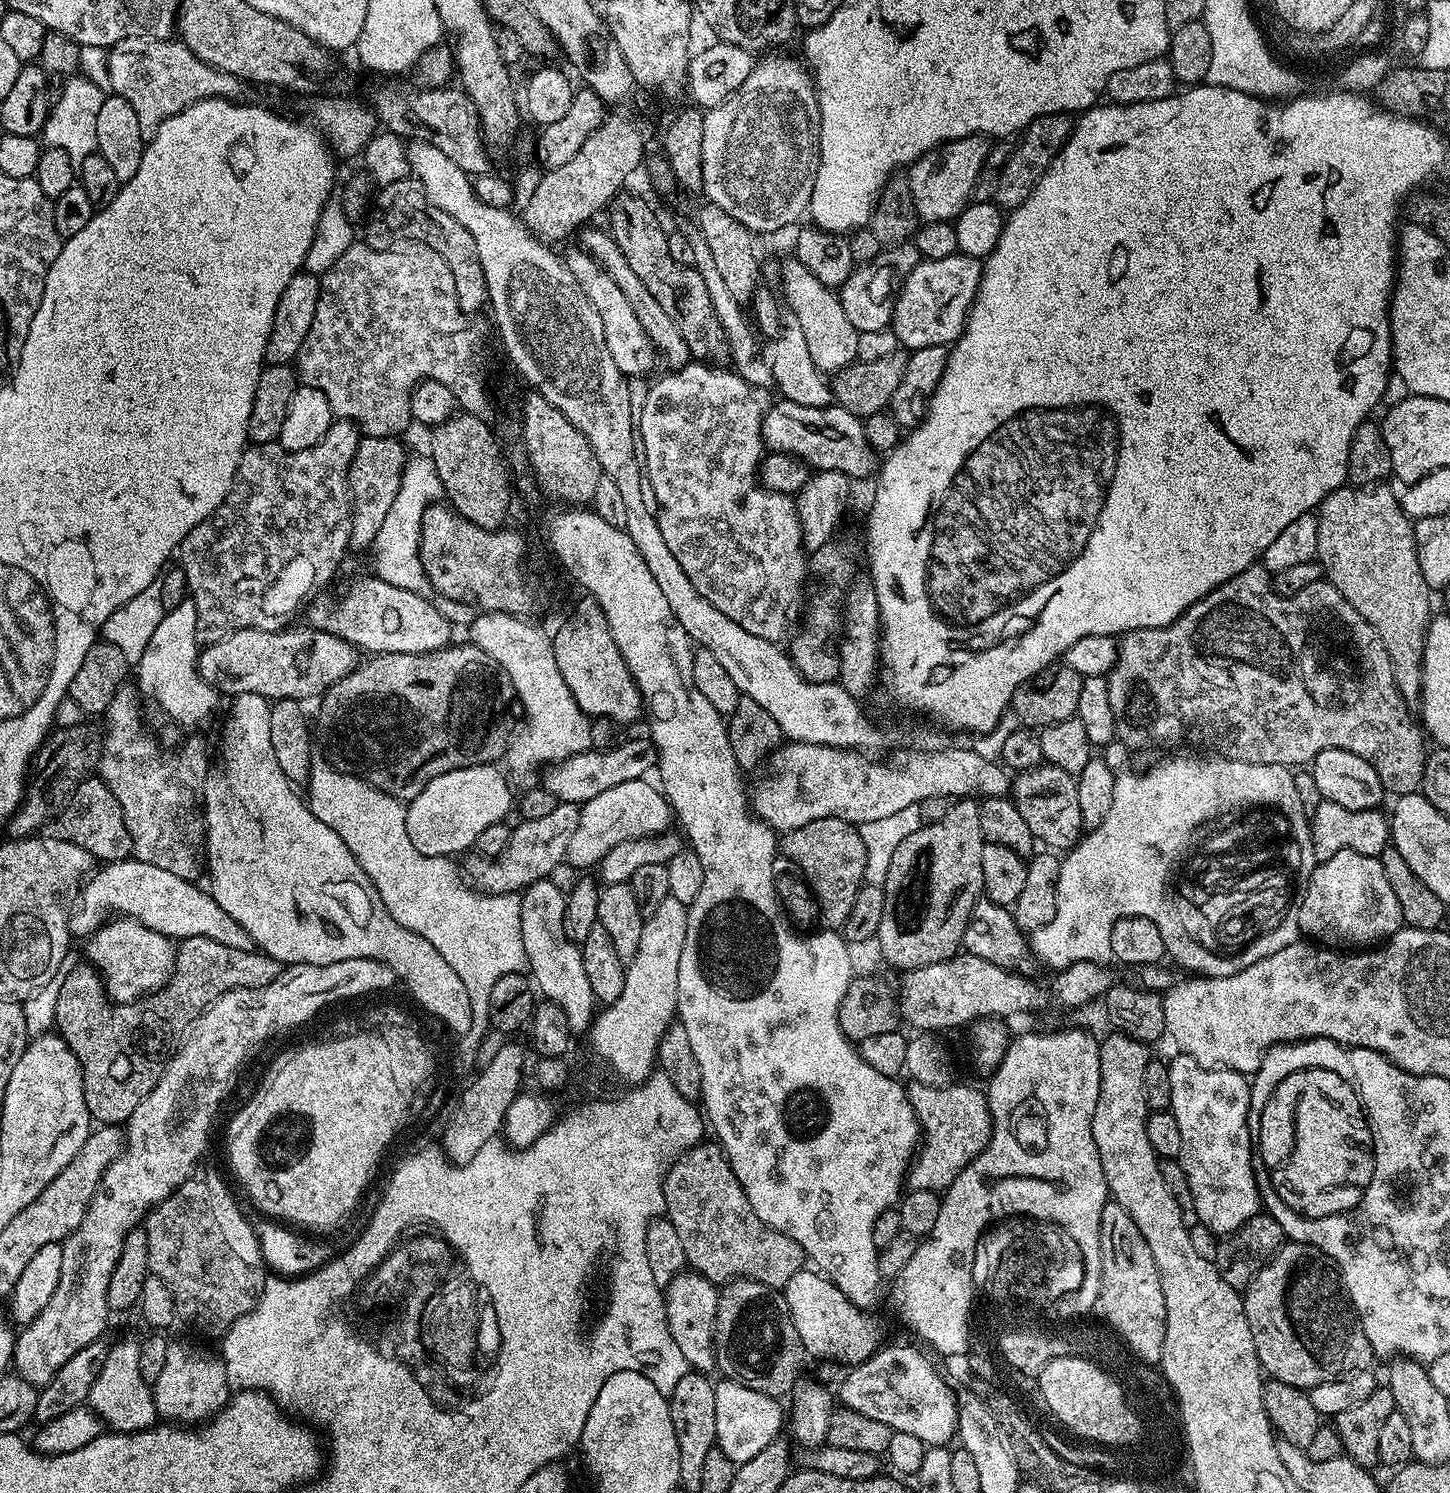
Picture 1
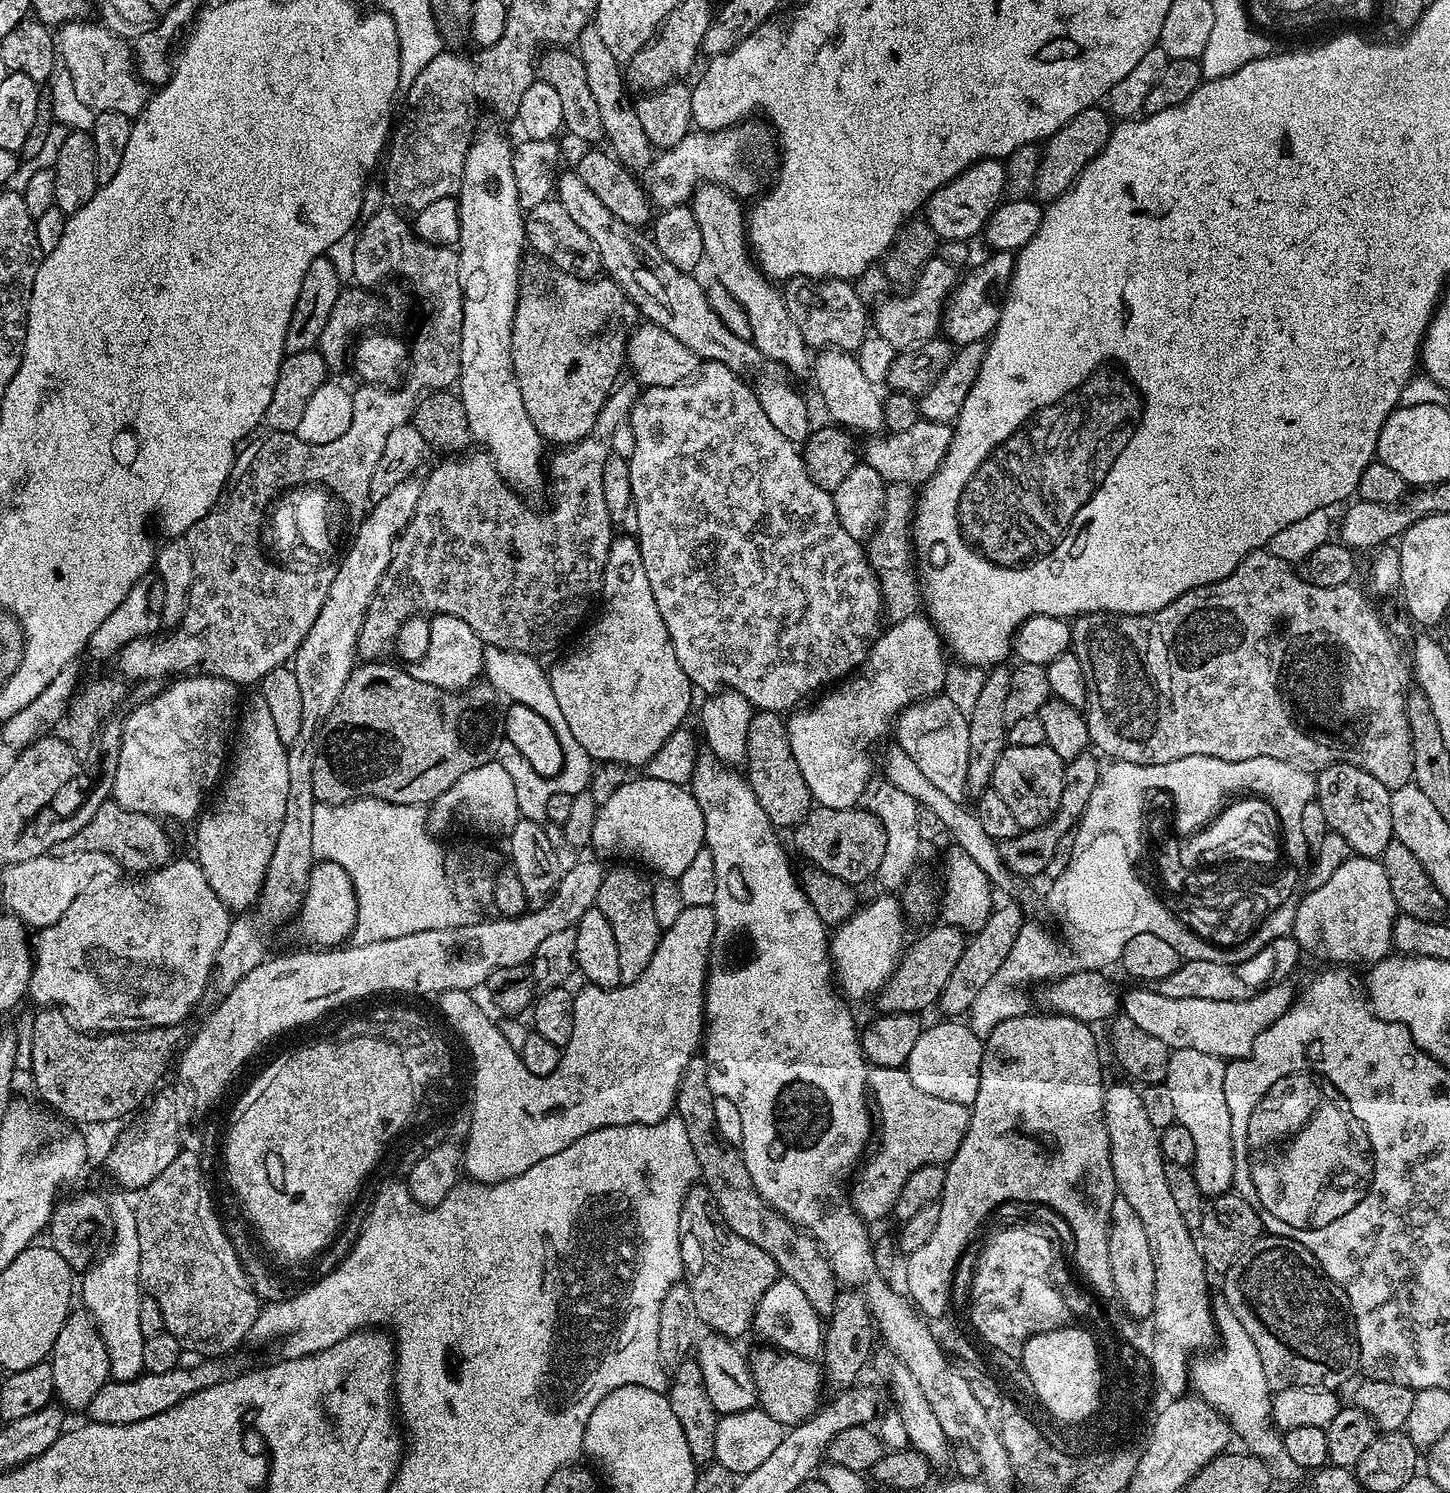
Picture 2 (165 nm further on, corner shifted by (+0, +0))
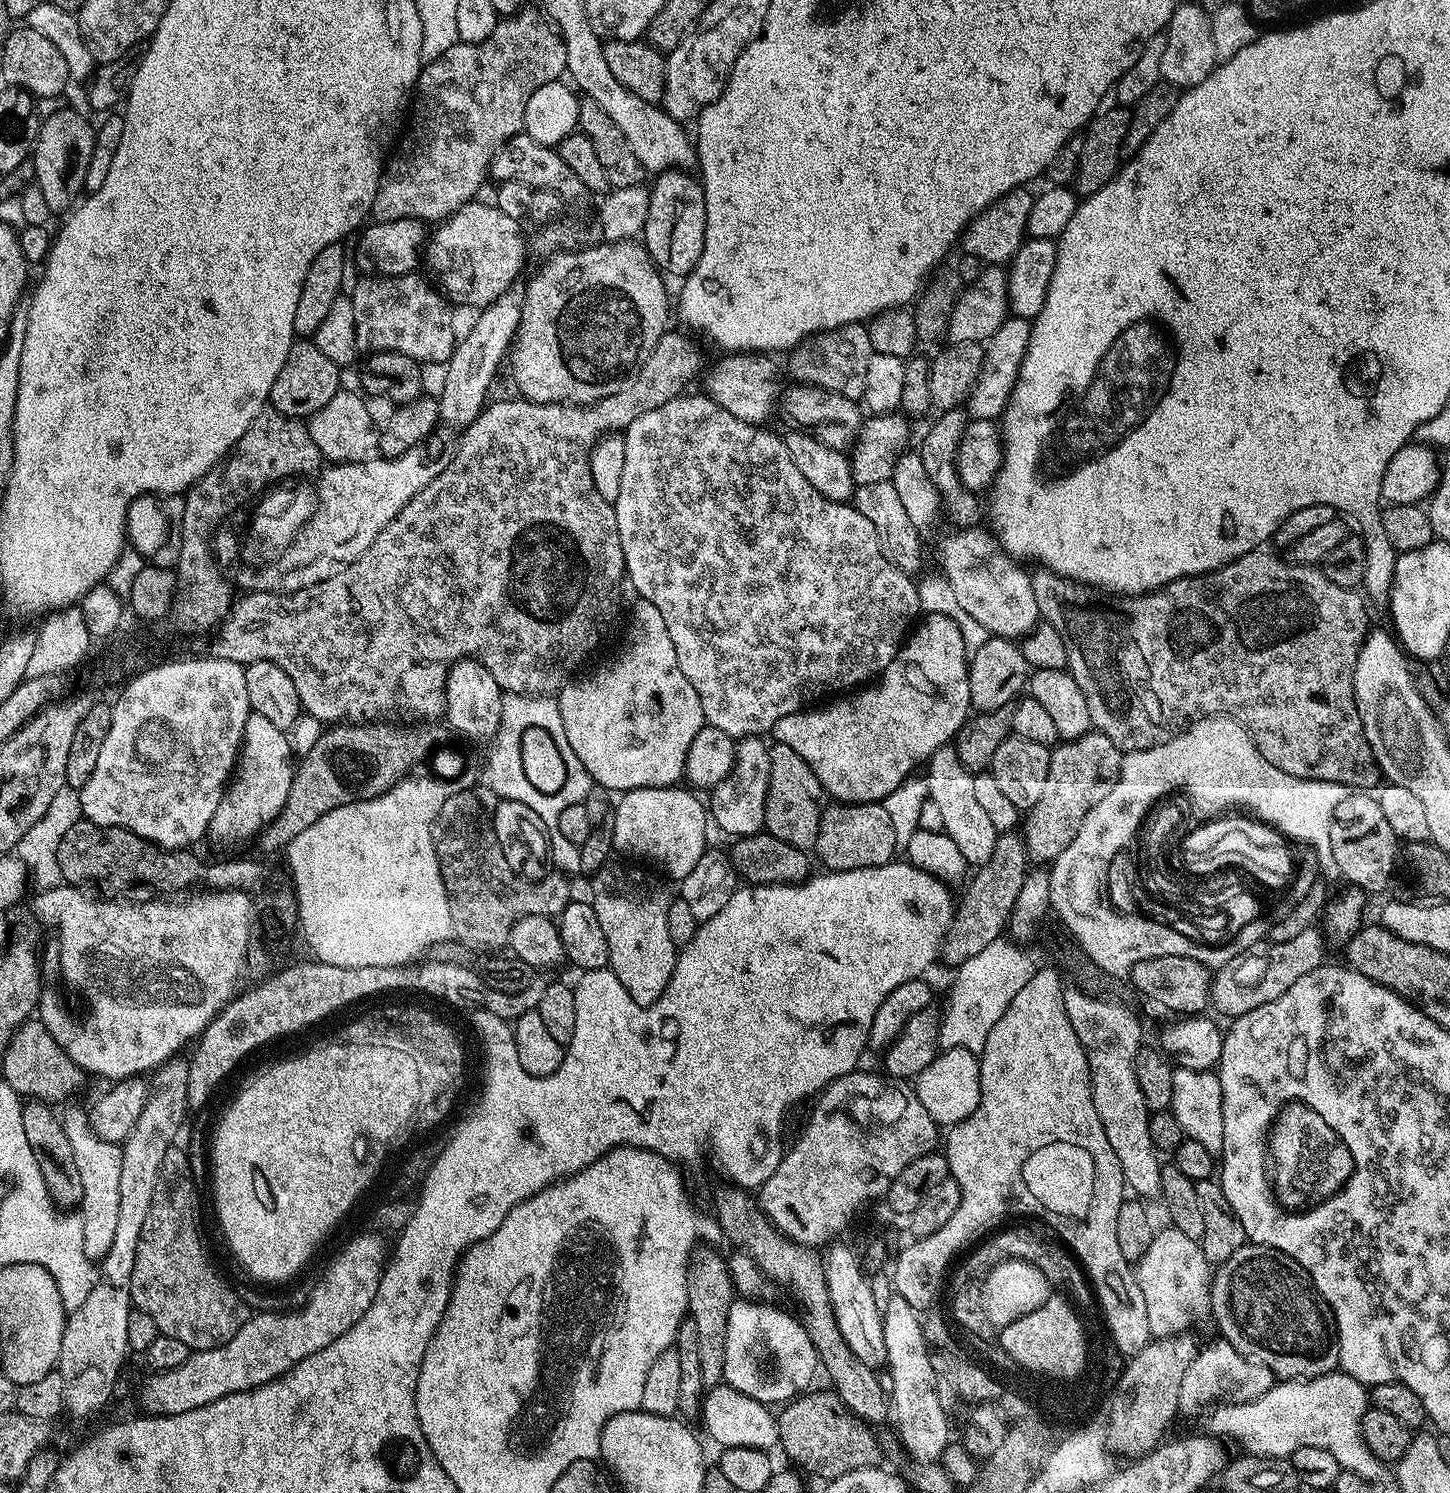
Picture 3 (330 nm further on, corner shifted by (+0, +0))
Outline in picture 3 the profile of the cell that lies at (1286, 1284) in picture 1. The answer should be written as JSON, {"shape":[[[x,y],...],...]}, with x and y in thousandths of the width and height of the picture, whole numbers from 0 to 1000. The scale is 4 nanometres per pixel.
{"shape":[[[859,832],[854,837],[851,837],[851,840],[848,840],[848,843],[841,847],[840,857],[838,858],[837,862],[835,863],[836,875],[834,877],[835,883],[839,883],[839,887],[841,889],[841,894],[854,902],[855,905],[863,908],[864,911],[869,912],[877,918],[878,922],[886,924],[901,924],[906,922],[913,922],[915,919],[922,918],[924,913],[924,904],[921,902],[921,894],[920,891],[920,884],[917,881],[917,877],[914,871],[910,868],[910,865],[905,861],[905,857],[902,855],[902,853],[899,851],[899,849],[892,843],[890,843],[890,840],[887,840],[881,836],[877,836],[872,833],[864,833]]]}

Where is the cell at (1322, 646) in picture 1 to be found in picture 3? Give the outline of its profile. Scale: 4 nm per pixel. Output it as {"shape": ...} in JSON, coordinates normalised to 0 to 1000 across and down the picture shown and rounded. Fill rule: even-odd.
{"shape":[[[874,368],[860,370],[859,372],[854,372],[853,375],[843,378],[836,383],[830,383],[828,386],[816,386],[812,388],[808,388],[806,391],[803,391],[796,397],[790,397],[786,399],[765,398],[755,392],[748,392],[741,388],[734,388],[732,390],[732,386],[729,383],[723,382],[711,384],[712,395],[717,407],[718,413],[724,419],[727,419],[727,422],[730,422],[735,433],[737,441],[735,447],[739,450],[741,457],[743,457],[743,462],[746,462],[746,466],[749,468],[753,488],[763,492],[763,494],[766,494],[766,497],[768,497],[768,500],[771,500],[773,504],[787,504],[791,501],[803,498],[808,493],[810,493],[820,484],[821,481],[826,478],[841,478],[847,480],[849,482],[853,482],[866,497],[870,508],[873,508],[873,510],[876,510],[887,518],[899,522],[914,522],[918,525],[926,525],[932,529],[948,528],[953,522],[952,514],[949,512],[949,506],[943,496],[942,482],[941,480],[941,482],[938,480],[939,475],[934,468],[932,459],[932,449],[935,448],[935,439],[938,437],[938,433],[942,425],[941,419],[943,415],[940,410],[941,403],[937,396],[926,394],[917,390],[910,380],[889,377],[888,374],[882,375],[881,373],[872,369]],[[775,405],[778,405],[778,407],[781,407],[781,405],[783,407],[788,406],[790,415],[781,415]]]}

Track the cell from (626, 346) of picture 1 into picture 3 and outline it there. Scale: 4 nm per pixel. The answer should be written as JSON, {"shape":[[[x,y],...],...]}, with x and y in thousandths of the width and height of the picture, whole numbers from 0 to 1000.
{"shape":[[[508,236],[508,237],[502,237],[499,239],[500,241],[497,241],[491,246],[491,250],[488,252],[488,260],[487,260],[487,265],[492,268],[495,272],[498,272],[498,275],[503,275],[503,277],[506,277],[506,280],[510,280],[513,283],[517,283],[518,284],[528,285],[528,282],[532,277],[534,271],[538,264],[539,264],[539,260],[538,263],[538,252],[537,251],[536,245],[532,242],[533,241],[530,238],[528,236]]]}

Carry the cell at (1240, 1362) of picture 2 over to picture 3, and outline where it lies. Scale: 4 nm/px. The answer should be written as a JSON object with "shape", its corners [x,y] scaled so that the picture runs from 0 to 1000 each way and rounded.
{"shape":[[[803,821],[803,823],[798,825],[794,829],[793,835],[790,840],[783,847],[782,857],[786,861],[788,869],[790,872],[790,885],[792,886],[792,893],[795,896],[807,895],[814,892],[820,891],[819,884],[824,881],[834,881],[836,875],[836,866],[834,863],[837,860],[837,849],[834,847],[832,840],[828,837],[827,831],[821,829],[815,827],[815,824]]]}

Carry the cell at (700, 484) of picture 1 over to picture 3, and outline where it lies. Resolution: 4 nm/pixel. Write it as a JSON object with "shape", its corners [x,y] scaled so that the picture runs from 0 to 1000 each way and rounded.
{"shape":[[[483,264],[483,265],[474,265],[466,265],[462,269],[454,272],[452,275],[446,275],[446,277],[443,277],[443,280],[437,280],[437,283],[434,283],[432,287],[430,287],[429,291],[432,296],[432,310],[429,314],[429,326],[426,328],[426,334],[423,340],[426,347],[426,360],[429,363],[430,382],[434,391],[436,388],[437,392],[439,393],[439,397],[438,399],[441,401],[451,403],[451,406],[454,406],[457,414],[459,414],[459,422],[462,422],[462,430],[465,430],[465,438],[468,438],[468,446],[470,446],[470,451],[473,451],[473,454],[476,454],[476,459],[479,459],[479,462],[481,462],[481,468],[484,470],[486,483],[492,485],[495,489],[503,492],[506,494],[524,493],[525,492],[532,491],[533,486],[537,484],[537,481],[542,481],[542,478],[548,478],[557,475],[559,472],[557,472],[559,469],[563,469],[565,466],[570,466],[570,463],[582,465],[591,459],[596,459],[603,456],[607,451],[611,449],[611,446],[614,446],[614,443],[619,438],[621,431],[627,425],[630,416],[635,412],[634,397],[632,395],[631,390],[629,389],[631,388],[627,384],[623,383],[621,380],[617,379],[610,374],[610,370],[607,367],[606,358],[601,350],[597,348],[597,344],[594,344],[587,337],[579,337],[568,333],[564,328],[561,328],[561,326],[559,326],[555,318],[548,312],[548,307],[545,305],[545,301],[541,298],[541,293],[540,291],[534,292],[534,290],[529,289],[529,286],[506,280],[506,277],[503,277],[503,275],[498,275],[498,272],[493,271],[487,264]]]}

